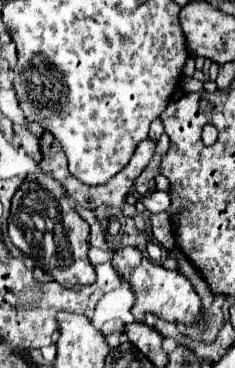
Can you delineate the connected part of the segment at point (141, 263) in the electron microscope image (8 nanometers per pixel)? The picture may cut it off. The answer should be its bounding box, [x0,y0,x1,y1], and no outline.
[112,247,202,325]

